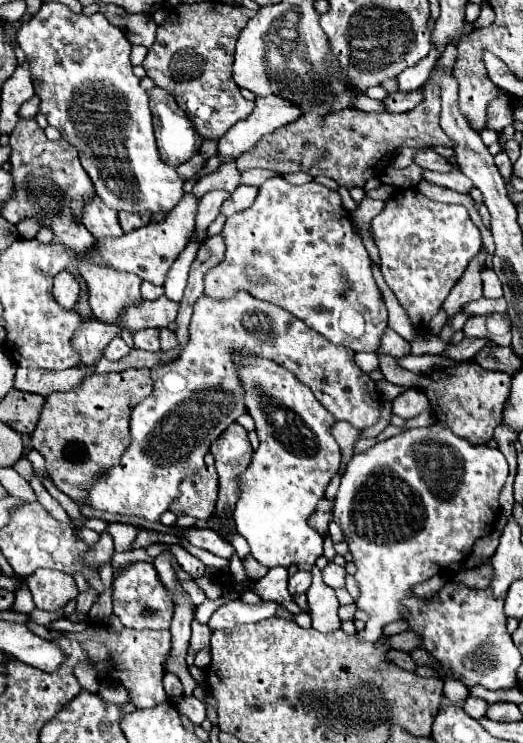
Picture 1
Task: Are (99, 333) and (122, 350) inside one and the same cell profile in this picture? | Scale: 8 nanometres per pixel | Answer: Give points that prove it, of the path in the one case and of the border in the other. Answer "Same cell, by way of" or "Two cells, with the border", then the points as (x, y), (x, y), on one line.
Two cells, with the border (103, 357), (102, 352), (104, 351), (104, 348), (108, 345), (108, 342), (110, 342), (112, 338), (116, 338), (116, 336), (119, 336)

